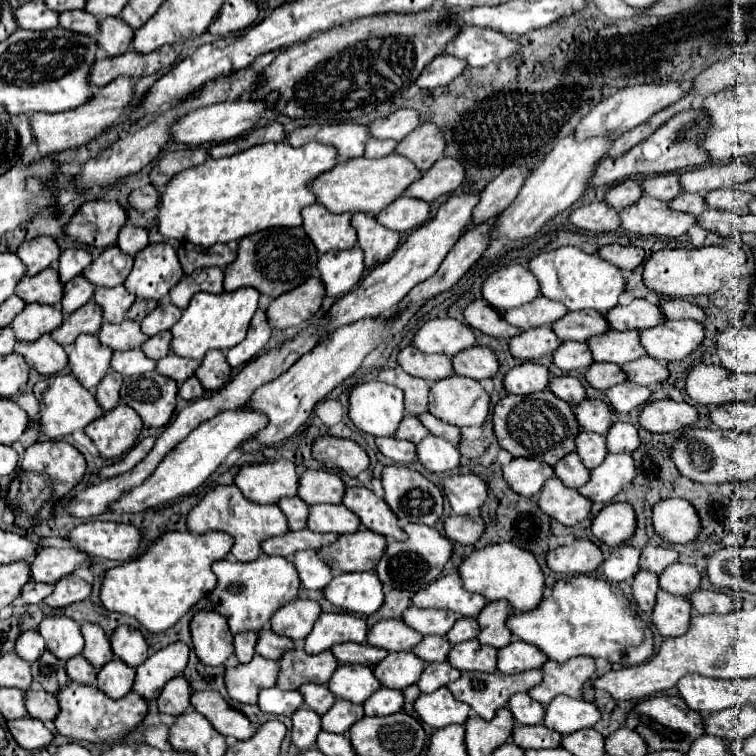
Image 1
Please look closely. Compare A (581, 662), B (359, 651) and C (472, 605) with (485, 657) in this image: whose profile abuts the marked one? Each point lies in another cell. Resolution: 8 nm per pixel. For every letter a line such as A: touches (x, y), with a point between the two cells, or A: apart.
A: apart
B: apart
C: apart

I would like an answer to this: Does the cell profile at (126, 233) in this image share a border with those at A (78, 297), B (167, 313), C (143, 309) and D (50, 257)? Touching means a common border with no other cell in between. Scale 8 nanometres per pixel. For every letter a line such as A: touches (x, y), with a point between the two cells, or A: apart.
A: apart
B: apart
C: apart
D: apart

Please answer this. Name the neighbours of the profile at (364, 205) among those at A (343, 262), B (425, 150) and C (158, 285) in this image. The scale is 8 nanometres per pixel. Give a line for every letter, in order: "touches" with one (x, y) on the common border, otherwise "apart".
A: apart
B: touches (410, 161)
C: apart

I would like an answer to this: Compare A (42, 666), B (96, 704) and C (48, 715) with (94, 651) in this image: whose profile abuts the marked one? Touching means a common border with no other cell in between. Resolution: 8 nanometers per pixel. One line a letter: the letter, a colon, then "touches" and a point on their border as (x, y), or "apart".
A: apart
B: apart
C: apart

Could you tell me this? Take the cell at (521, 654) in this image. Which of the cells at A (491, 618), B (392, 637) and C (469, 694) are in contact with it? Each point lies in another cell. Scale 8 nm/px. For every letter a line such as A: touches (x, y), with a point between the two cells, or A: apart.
A: touches (506, 645)
B: apart
C: touches (518, 673)

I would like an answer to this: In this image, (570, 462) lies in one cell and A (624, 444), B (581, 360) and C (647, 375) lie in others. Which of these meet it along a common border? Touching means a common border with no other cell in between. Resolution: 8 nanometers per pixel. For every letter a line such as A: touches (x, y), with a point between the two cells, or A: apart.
A: apart
B: apart
C: apart

